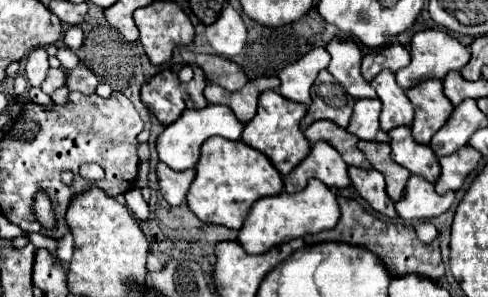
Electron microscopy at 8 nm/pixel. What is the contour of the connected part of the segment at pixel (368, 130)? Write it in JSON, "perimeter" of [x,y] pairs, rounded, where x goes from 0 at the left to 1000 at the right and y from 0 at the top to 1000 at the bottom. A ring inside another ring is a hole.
{"perimeter":[[[736,333],[727,347],[723,394],[711,441],[744,475],[768,475],[777,441],[777,380],[781,380],[777,333]]]}

